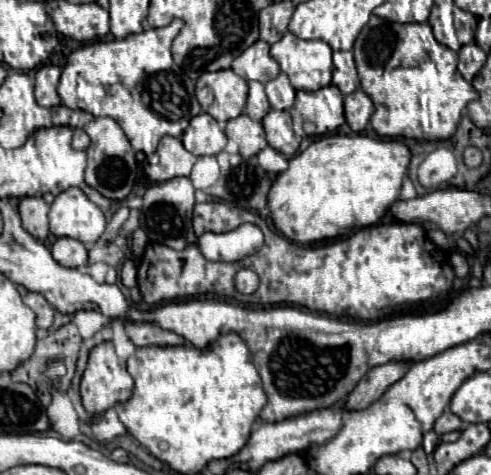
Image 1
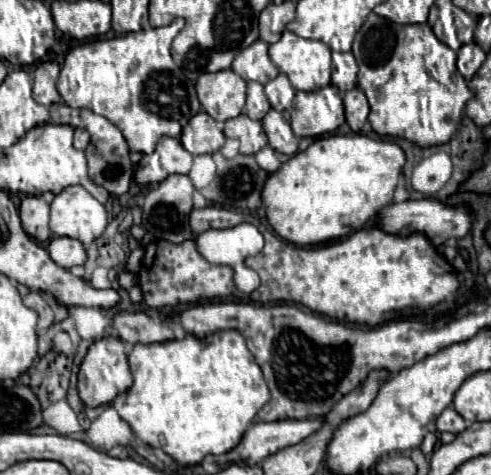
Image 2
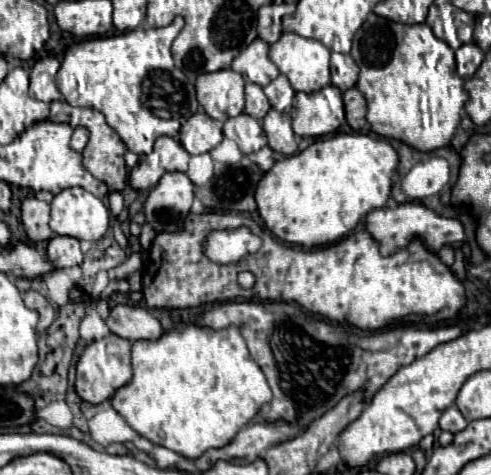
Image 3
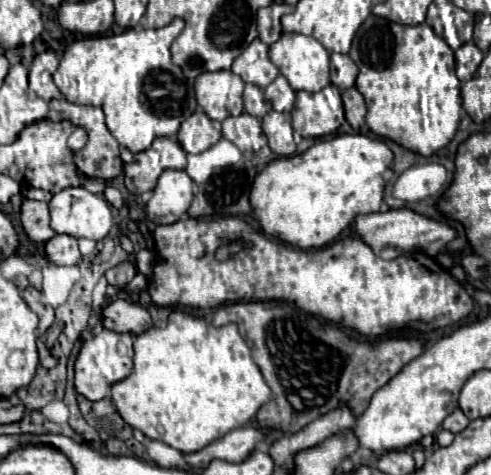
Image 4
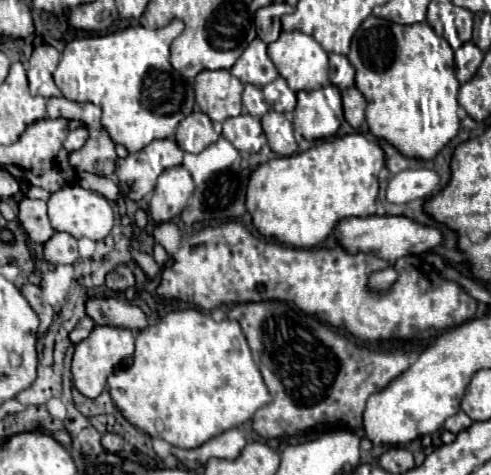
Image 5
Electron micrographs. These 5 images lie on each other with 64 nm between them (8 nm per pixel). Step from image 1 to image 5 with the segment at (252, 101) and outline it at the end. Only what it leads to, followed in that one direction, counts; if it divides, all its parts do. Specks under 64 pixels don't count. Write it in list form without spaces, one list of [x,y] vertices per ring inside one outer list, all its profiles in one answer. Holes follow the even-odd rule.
[[[246,84],[244,94],[242,94],[242,102],[244,102],[244,112],[248,112],[254,118],[260,118],[260,116],[264,116],[264,112],[270,110],[268,102],[264,100],[264,94],[262,94],[260,86]]]

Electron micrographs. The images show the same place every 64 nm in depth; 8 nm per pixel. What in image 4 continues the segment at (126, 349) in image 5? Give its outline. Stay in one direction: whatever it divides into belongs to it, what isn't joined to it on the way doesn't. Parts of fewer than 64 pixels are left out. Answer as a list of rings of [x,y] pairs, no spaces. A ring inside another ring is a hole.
[[[102,330],[100,334],[96,334],[90,340],[84,340],[78,358],[74,362],[74,386],[76,392],[86,396],[88,400],[102,400],[104,396],[108,396],[110,386],[116,380],[122,380],[126,376],[130,376],[132,372],[132,358],[134,358],[134,350],[132,350],[132,334],[120,334],[120,332],[112,332],[112,330]]]

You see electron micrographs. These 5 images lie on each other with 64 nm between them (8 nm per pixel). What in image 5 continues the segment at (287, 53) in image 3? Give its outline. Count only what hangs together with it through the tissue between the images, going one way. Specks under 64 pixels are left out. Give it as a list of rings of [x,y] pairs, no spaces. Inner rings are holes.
[[[282,32],[276,42],[268,44],[268,56],[272,56],[272,62],[276,64],[278,74],[288,82],[288,86],[294,92],[316,90],[316,88],[324,88],[324,84],[328,84],[328,54],[308,34]]]

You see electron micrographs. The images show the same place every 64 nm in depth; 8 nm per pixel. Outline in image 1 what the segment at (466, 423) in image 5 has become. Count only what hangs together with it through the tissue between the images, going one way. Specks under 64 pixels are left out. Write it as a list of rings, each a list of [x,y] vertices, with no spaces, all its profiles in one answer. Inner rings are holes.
[[[446,408],[434,424],[434,432],[440,434],[440,436],[446,434],[446,432],[452,432],[452,430],[462,430],[462,428],[464,428],[464,422],[450,408]]]

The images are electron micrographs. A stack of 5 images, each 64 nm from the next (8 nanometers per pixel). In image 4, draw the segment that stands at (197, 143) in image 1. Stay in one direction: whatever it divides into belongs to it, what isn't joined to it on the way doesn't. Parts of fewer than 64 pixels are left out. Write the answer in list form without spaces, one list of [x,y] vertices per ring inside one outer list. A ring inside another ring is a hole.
[[[202,110],[186,118],[178,130],[178,142],[190,154],[200,154],[208,150],[220,138],[222,134],[212,126],[212,120]]]

